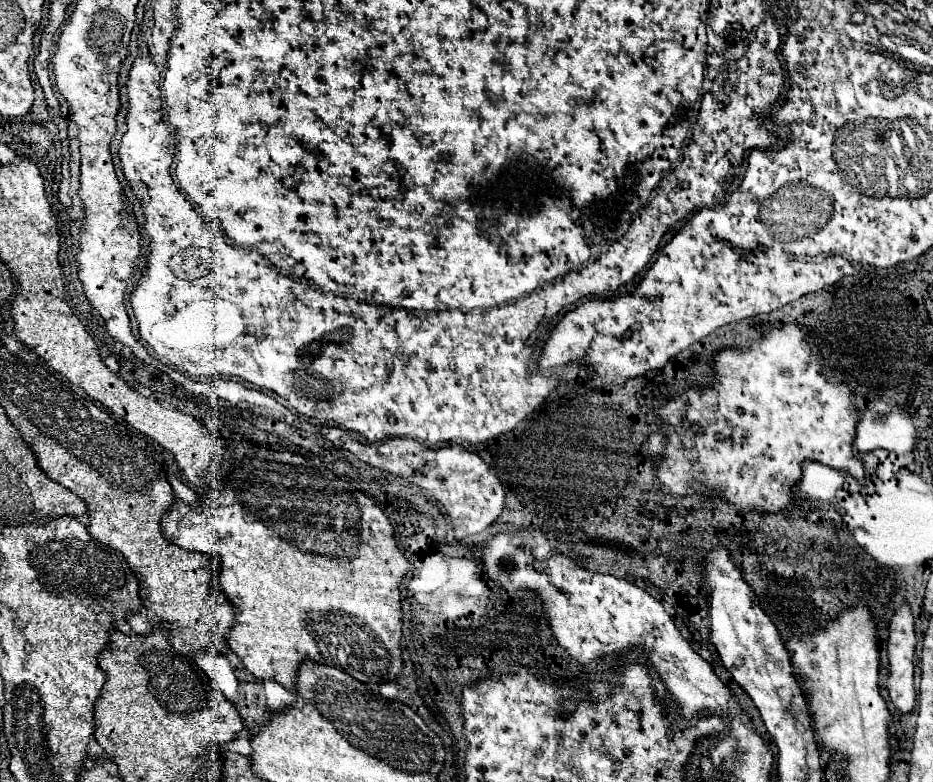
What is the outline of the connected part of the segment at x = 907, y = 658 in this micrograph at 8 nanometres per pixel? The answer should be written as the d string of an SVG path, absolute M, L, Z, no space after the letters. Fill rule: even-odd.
M904 602L890 620L890 638L888 638L890 676L886 680L888 694L900 712L910 712L916 702L914 650L916 650L914 616L910 604Z

